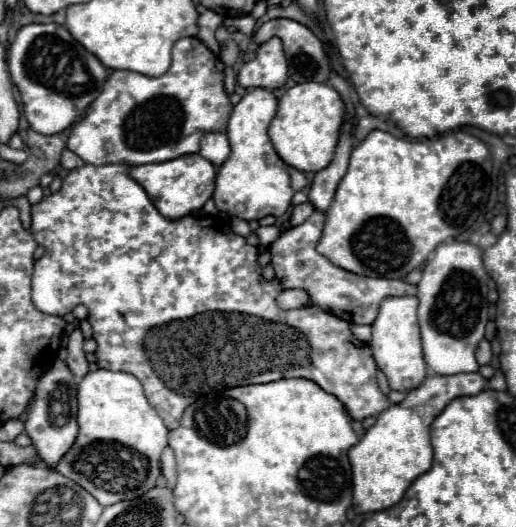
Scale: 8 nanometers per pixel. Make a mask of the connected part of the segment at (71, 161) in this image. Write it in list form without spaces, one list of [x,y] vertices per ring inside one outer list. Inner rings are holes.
[[[66,149],[64,153],[62,153],[62,167],[64,169],[76,169],[76,167],[82,167],[84,165],[84,161],[76,155],[76,153],[72,153],[70,149]]]

